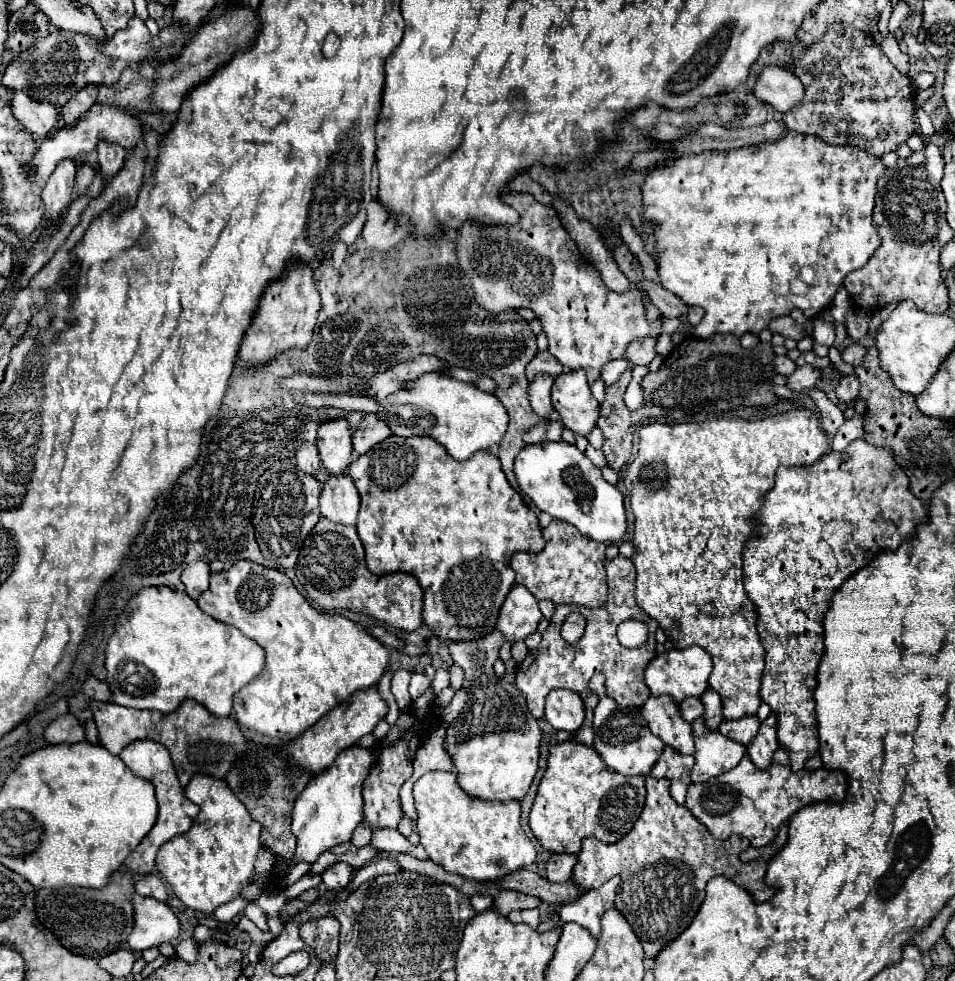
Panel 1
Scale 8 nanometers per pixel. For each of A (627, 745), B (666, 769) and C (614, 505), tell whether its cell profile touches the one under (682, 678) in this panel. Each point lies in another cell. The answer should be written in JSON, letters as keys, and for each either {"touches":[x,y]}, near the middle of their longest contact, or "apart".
{"A":"apart","B":"apart","C":"apart"}

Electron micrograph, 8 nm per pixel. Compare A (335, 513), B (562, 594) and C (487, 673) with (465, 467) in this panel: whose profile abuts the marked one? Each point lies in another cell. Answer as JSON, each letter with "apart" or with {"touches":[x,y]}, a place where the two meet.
{"A":{"touches":[352,481]},"B":{"touches":[525,551]},"C":{"touches":[471,639]}}

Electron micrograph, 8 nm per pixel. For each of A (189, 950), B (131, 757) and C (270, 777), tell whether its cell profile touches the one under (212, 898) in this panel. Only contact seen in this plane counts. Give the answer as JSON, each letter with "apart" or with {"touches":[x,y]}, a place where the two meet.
{"A":"apart","B":{"touches":[181,833]},"C":{"touches":[246,809]}}

